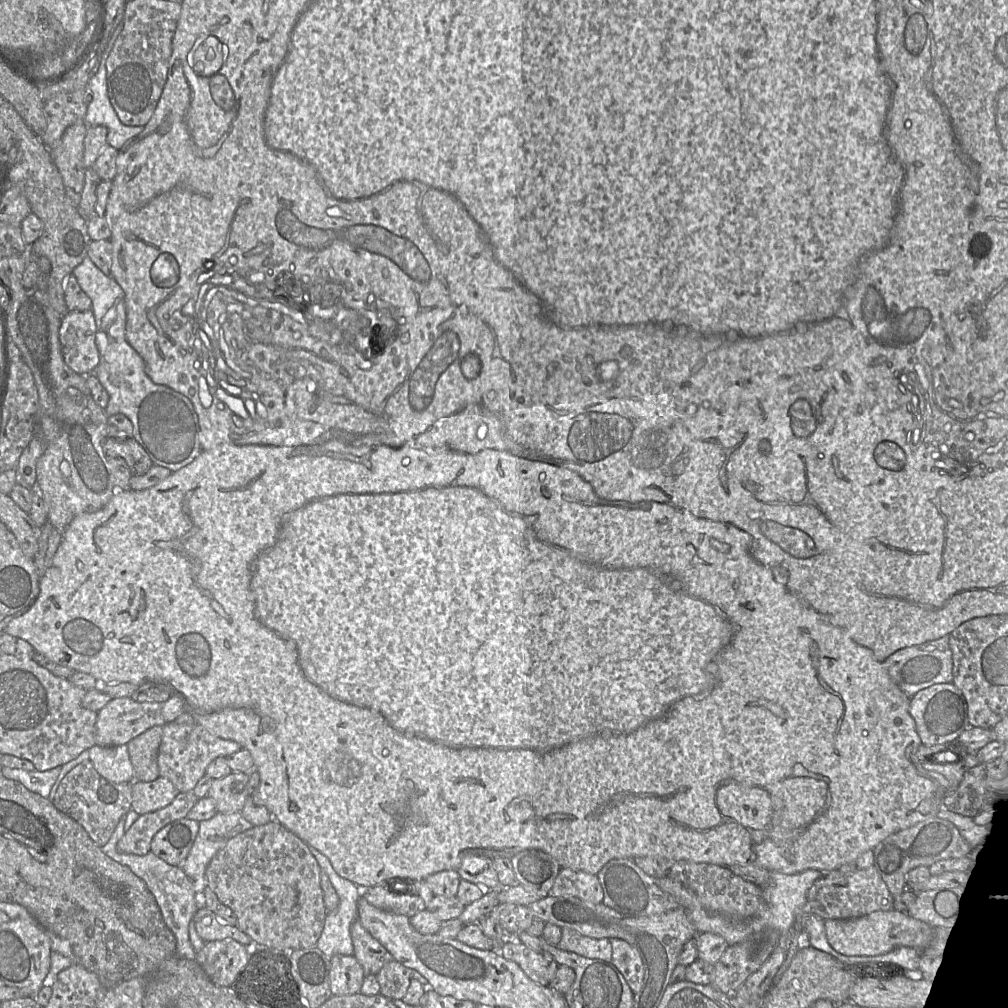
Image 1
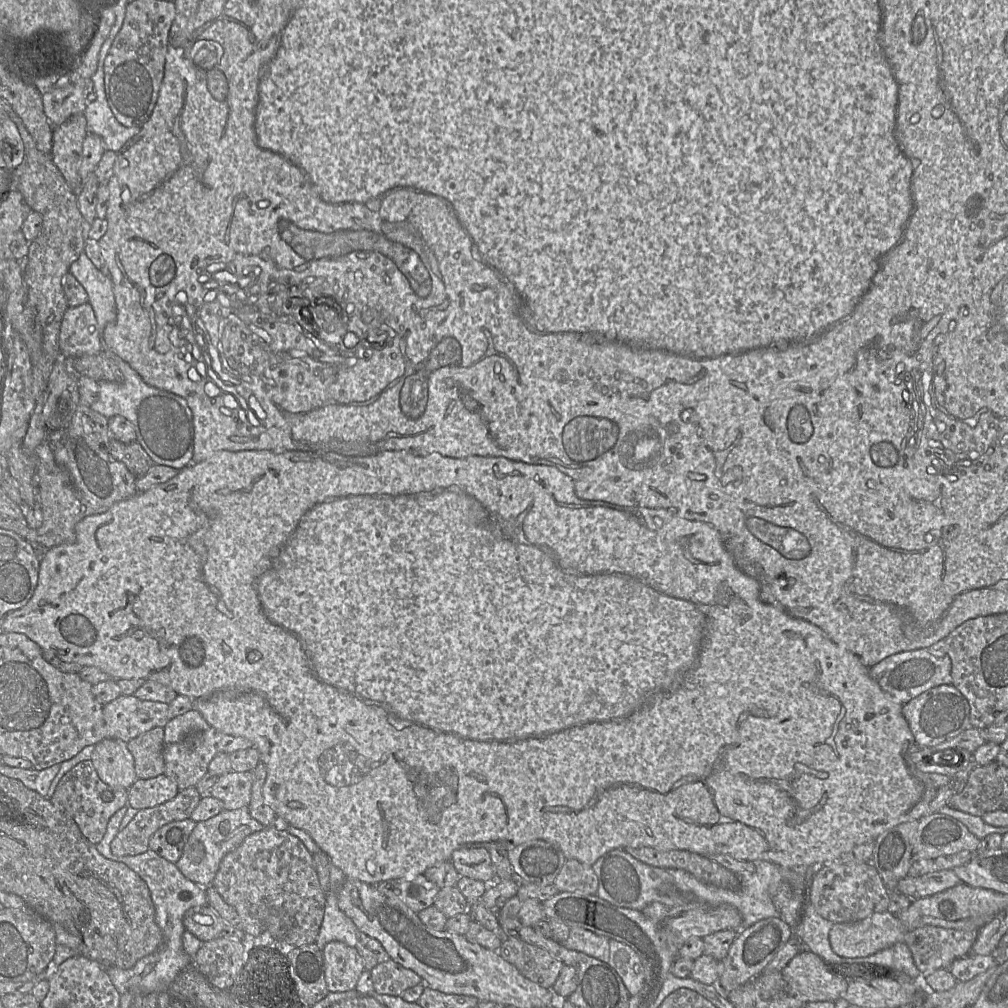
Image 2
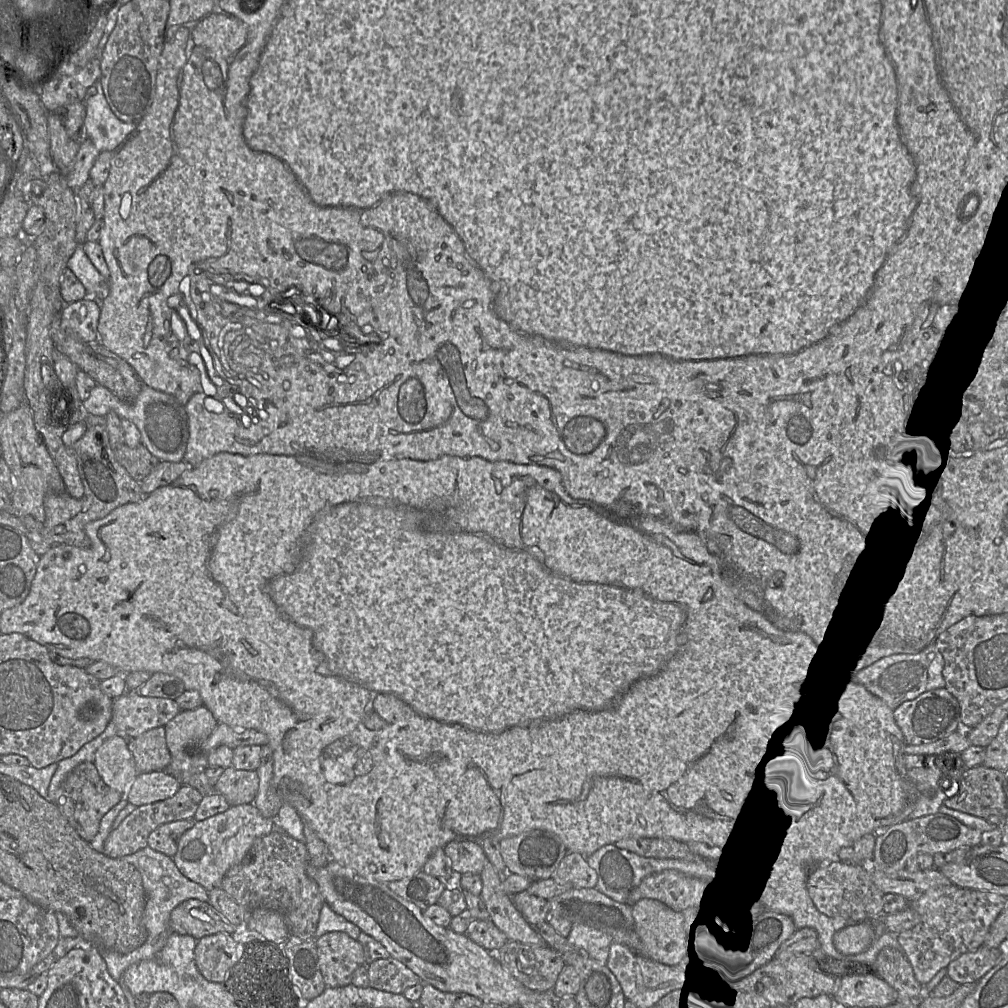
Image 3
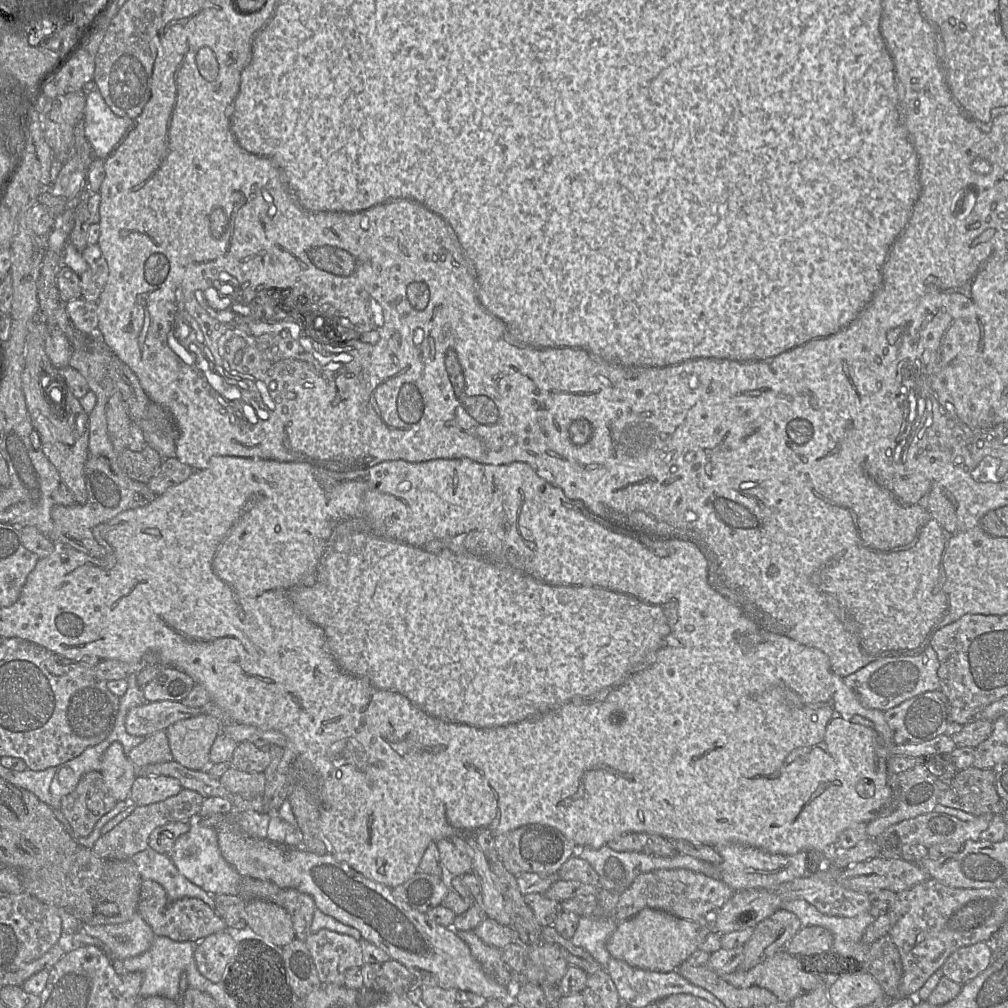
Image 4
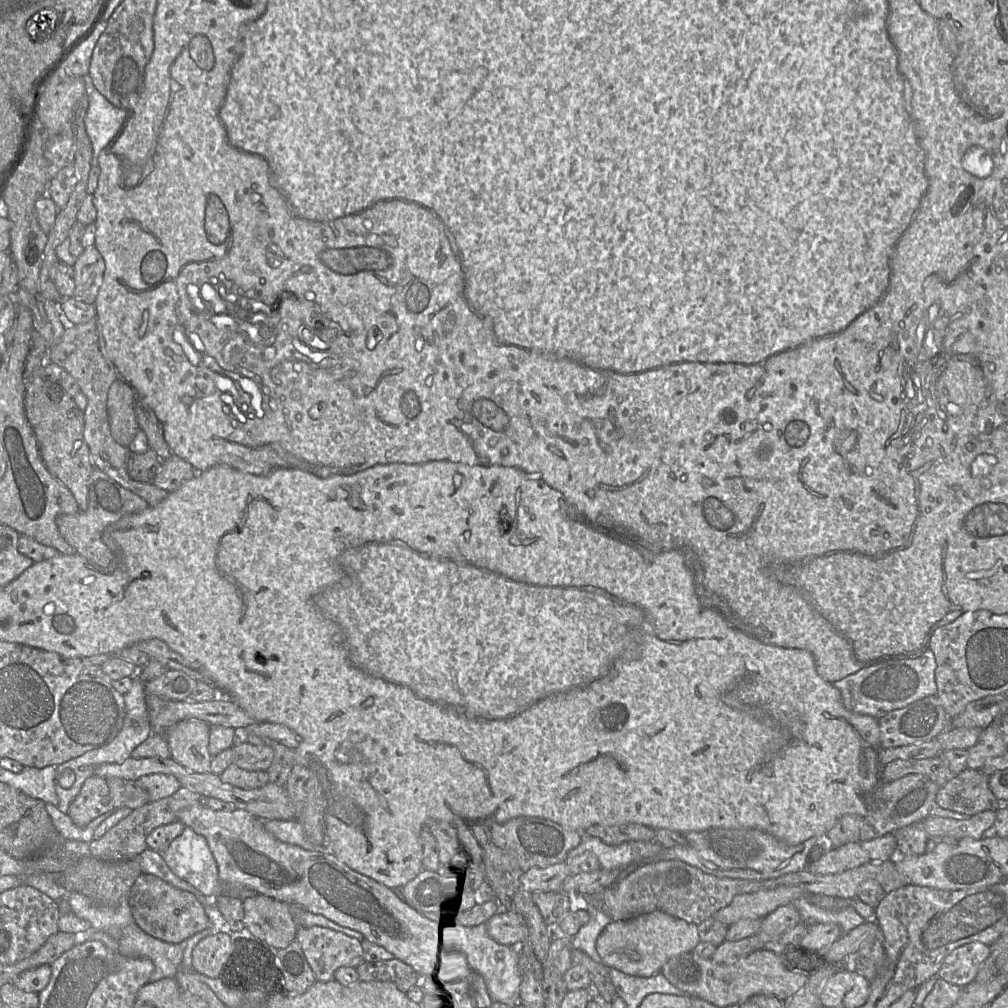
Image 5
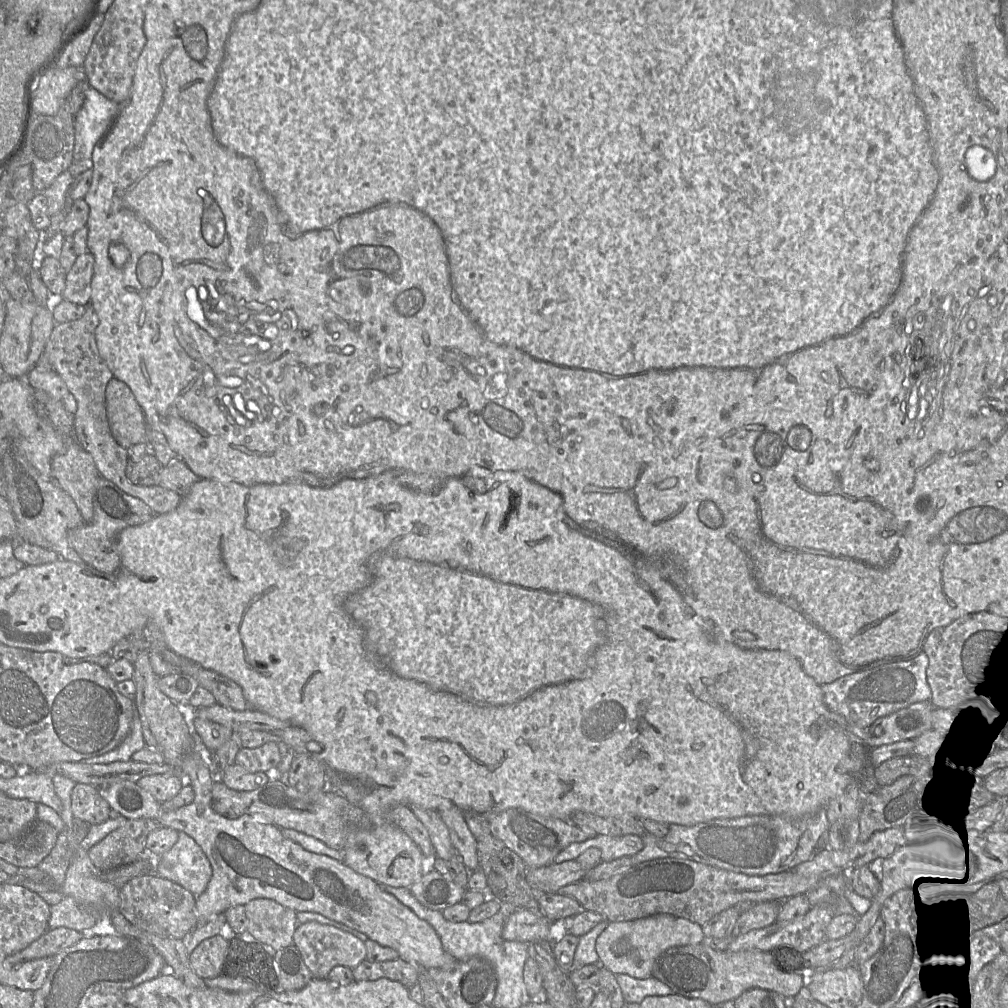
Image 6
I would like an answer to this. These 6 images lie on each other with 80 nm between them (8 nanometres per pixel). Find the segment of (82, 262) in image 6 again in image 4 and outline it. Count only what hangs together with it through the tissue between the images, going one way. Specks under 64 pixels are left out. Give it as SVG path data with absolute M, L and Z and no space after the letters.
M97 243L88 244L81 255L88 265L87 270L80 275L81 297L86 301L97 303L108 279L108 264Z

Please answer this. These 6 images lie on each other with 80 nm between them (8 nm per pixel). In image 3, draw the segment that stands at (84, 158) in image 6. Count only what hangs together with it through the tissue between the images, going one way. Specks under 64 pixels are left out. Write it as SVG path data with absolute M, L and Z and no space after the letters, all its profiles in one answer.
M101 71L99 79L94 84L96 93L89 98L85 98L86 115L83 125L83 138L90 139L99 152L115 151L135 129L136 124L124 122L113 113L104 96L100 77Z

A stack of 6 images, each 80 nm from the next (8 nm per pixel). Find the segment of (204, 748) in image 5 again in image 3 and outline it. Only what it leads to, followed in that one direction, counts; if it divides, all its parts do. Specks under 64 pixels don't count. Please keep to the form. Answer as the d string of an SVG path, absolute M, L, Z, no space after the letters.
M204 705L194 710L181 711L164 727L166 744L172 757L198 750L218 724Z

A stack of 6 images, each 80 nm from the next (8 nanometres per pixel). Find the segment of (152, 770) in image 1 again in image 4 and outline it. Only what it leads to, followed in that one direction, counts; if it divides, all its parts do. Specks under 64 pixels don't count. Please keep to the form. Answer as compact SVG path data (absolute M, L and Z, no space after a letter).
M166 730L145 737L144 741L128 754L137 769L150 764L170 762L173 755L170 750Z

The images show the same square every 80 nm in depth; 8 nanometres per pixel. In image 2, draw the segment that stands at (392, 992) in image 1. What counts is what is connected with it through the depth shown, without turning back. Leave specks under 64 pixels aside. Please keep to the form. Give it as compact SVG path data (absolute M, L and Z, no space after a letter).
M391 958L377 964L370 971L370 975L374 991L391 996L401 996L408 988L423 982L417 973Z

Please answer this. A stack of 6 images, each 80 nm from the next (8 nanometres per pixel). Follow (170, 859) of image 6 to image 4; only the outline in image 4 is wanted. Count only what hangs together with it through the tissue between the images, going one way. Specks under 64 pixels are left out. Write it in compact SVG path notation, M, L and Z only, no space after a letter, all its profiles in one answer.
M200 818L193 820L189 831L175 841L168 855L183 876L212 896L221 894L240 896L243 876L222 856L216 829L203 825Z

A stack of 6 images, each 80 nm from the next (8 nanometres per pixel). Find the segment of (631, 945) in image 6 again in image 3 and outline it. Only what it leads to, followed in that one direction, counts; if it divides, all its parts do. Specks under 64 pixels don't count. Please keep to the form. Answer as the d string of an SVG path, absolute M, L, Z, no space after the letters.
M650 898L633 904L632 914L640 937L639 955L668 966L678 966L690 953L691 932L685 914L680 914L664 903Z

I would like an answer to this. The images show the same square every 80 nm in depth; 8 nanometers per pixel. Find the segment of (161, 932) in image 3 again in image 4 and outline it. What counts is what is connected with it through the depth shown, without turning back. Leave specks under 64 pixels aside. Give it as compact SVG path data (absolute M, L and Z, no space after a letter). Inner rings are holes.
M147 847L128 860L137 867L142 880L152 880L160 884L170 900L197 898L215 910L214 897L183 876L169 855ZM137 912L124 923L96 926L81 924L81 928L86 934L102 941L109 949L109 958L117 960L143 954L151 947L156 937Z

